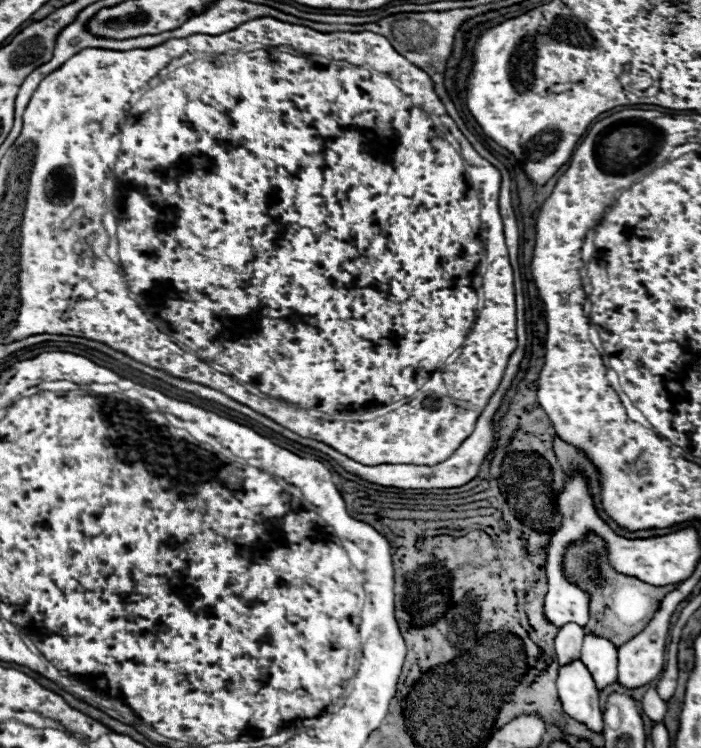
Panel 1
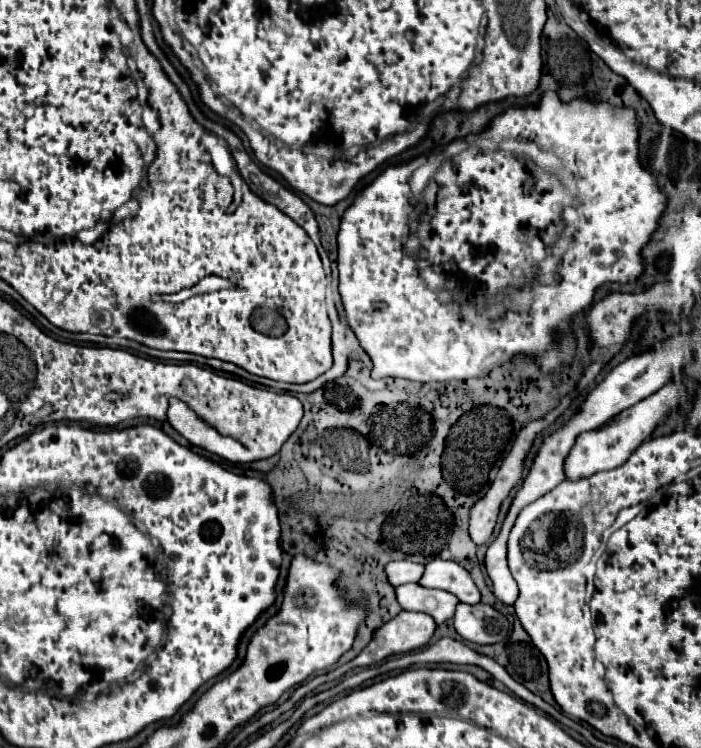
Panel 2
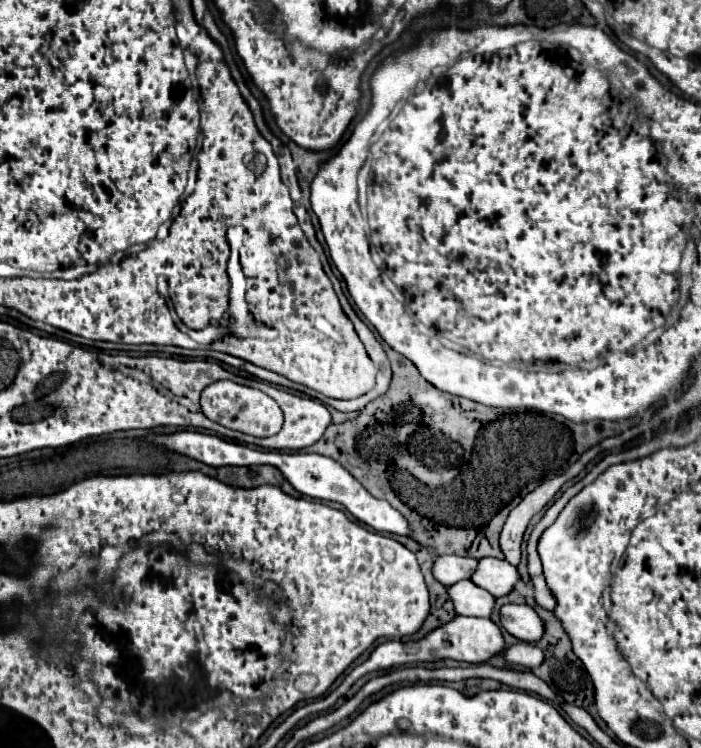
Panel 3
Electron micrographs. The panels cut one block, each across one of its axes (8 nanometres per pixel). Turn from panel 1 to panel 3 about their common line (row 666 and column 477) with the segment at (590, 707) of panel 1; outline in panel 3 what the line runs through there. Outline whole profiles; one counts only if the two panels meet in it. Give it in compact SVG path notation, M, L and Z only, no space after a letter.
M480 558L476 572L472 574L472 582L492 596L506 596L514 584L518 582L518 572L512 564L498 558Z

